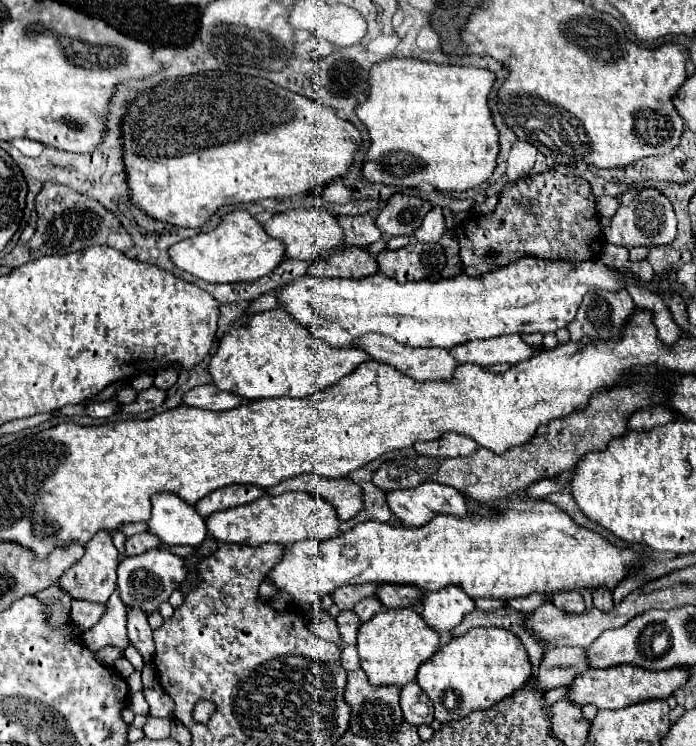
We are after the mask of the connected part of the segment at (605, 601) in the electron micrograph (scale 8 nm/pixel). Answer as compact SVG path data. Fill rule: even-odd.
M597 588L595 592L593 592L593 602L595 602L595 606L599 608L599 610L611 610L613 608L613 596L611 596L611 590L607 590L607 588Z

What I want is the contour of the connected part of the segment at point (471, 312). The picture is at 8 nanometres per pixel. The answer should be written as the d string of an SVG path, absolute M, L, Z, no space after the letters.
M525 256L515 264L505 268L493 270L481 278L471 278L467 274L459 274L449 280L439 282L407 282L397 284L393 278L373 274L361 280L353 278L317 278L317 276L301 276L295 282L283 286L279 300L283 302L285 310L303 326L307 326L317 338L325 340L337 348L349 348L351 342L363 334L379 332L383 336L391 336L399 340L399 344L411 344L411 348L453 348L457 344L465 344L469 340L487 340L507 334L547 334L557 332L559 328L567 328L583 296L593 288L605 290L619 290L625 286L625 280L619 272L609 270L599 260L585 260L579 264L571 262L545 262L539 258Z

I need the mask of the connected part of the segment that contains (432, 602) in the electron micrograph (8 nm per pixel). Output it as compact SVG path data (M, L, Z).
M447 586L439 592L427 592L423 598L421 616L429 626L433 626L437 632L449 632L467 612L475 610L475 600L471 600L461 588Z

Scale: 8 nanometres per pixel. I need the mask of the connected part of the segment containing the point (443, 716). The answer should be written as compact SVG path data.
M473 628L427 660L417 674L417 684L429 696L435 708L435 720L441 724L463 720L475 710L487 710L525 686L531 676L527 652L517 636L503 628Z

